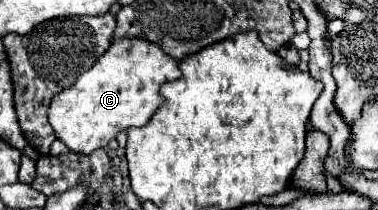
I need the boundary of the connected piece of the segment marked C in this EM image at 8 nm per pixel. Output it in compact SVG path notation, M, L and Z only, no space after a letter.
M139 38L113 40L105 56L83 72L77 84L55 94L49 106L49 122L57 138L63 140L71 152L91 154L97 148L105 148L121 130L145 126L163 104L159 88L177 78L181 78L179 62L167 56L159 44Z

